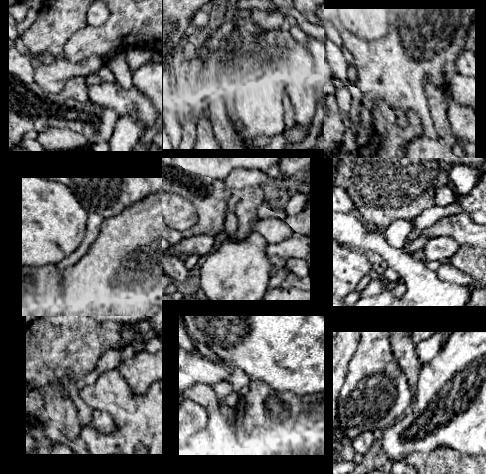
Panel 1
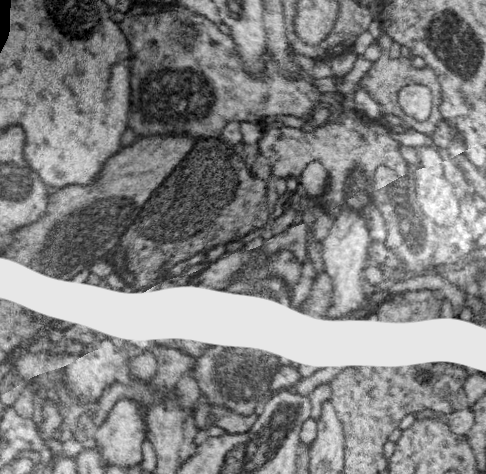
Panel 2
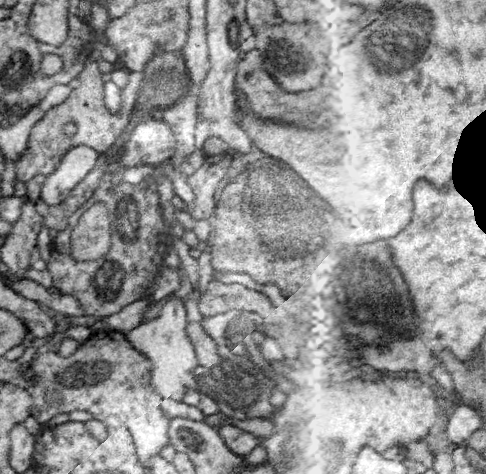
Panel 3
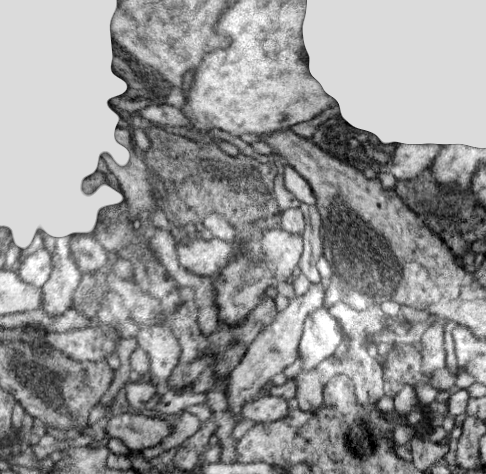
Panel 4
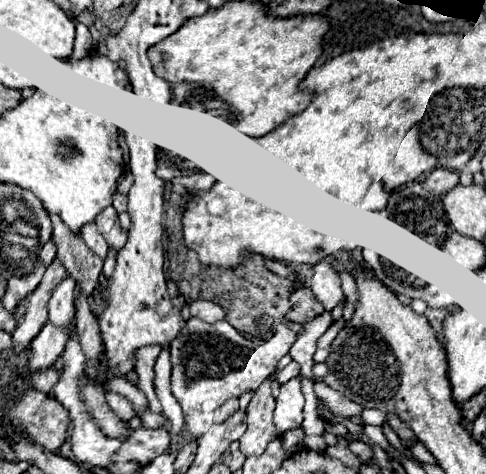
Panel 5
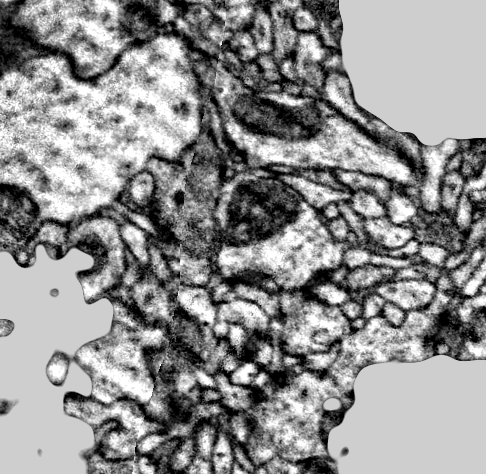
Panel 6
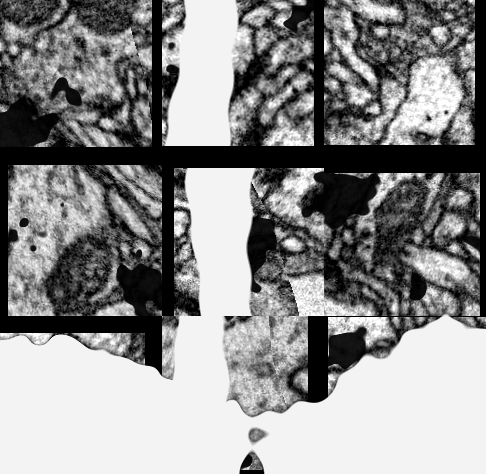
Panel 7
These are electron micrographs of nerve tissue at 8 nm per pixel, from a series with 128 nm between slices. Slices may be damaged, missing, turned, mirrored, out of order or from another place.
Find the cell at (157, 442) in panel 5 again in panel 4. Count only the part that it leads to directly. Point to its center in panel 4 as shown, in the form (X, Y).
(226, 349)

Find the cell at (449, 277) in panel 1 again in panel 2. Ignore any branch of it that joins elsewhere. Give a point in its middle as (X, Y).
(321, 226)

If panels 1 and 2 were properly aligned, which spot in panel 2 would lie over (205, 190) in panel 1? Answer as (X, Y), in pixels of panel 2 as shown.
(413, 224)

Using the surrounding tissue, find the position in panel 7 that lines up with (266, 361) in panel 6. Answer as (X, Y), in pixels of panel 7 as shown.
(118, 124)

